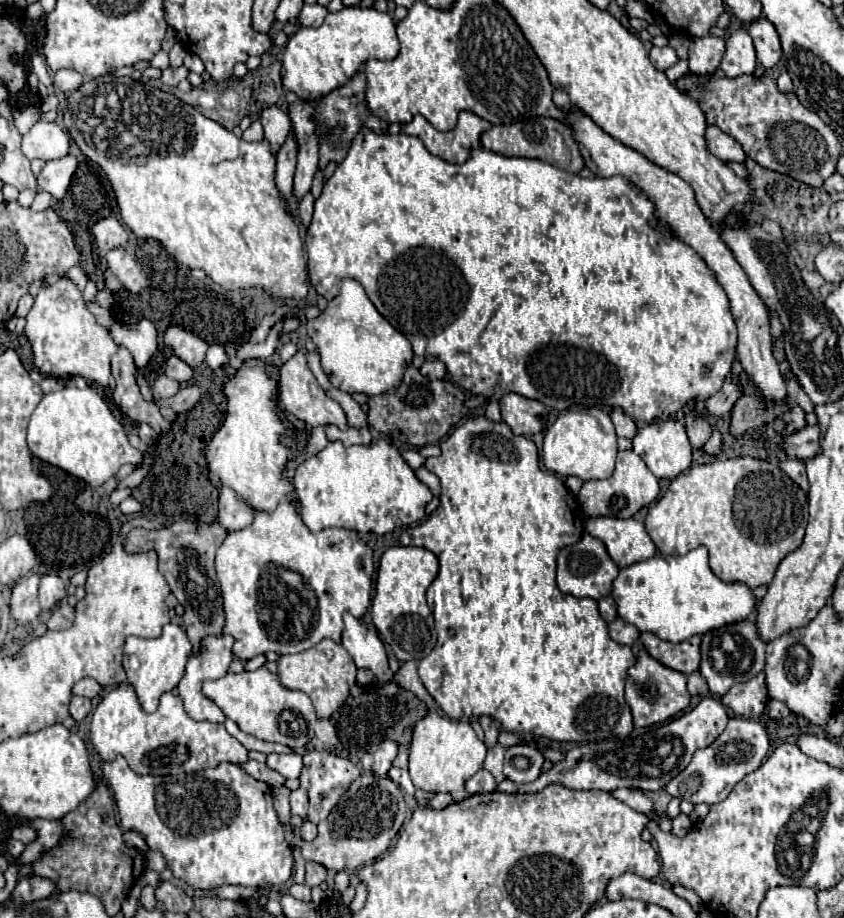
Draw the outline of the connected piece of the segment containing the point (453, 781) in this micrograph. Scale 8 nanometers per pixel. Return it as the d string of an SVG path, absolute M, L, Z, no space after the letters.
M416 661L403 663L394 678L401 687L410 690L428 706L428 716L416 722L410 744L410 776L414 786L424 792L448 792L456 802L466 800L470 796L464 788L466 780L482 768L482 762L488 752L486 744L478 740L468 720L450 720L434 712L434 700L418 677Z

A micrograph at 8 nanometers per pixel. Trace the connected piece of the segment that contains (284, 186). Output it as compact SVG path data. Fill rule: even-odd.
M288 134L286 142L282 144L282 148L276 154L276 184L280 194L288 200L292 196L292 180L294 180L294 172L296 172L296 140L294 134Z

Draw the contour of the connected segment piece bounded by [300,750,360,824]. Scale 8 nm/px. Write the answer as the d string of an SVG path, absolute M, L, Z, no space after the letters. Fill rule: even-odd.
M318 750L304 752L304 768L300 774L300 786L306 788L308 796L310 796L308 820L318 824L322 818L326 818L326 814L330 814L330 810L334 808L334 802L338 802L338 798L346 792L346 786L354 778L358 778L358 774L360 774L360 770L346 758L340 758L330 752L318 752Z

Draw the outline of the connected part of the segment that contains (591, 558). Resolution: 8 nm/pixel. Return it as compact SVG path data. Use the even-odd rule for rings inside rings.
M584 534L576 544L566 546L558 554L558 588L564 594L572 594L576 598L594 598L600 600L610 594L610 582L618 576L618 566L608 556L604 544L588 534Z

